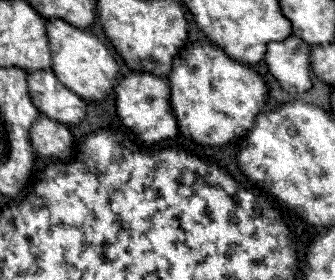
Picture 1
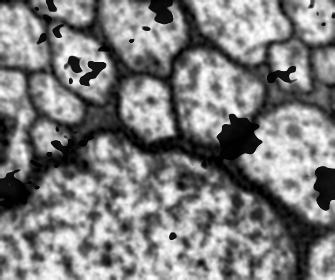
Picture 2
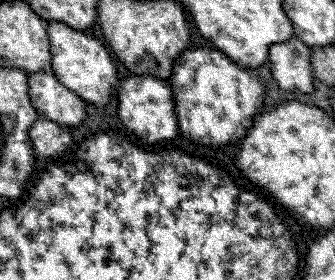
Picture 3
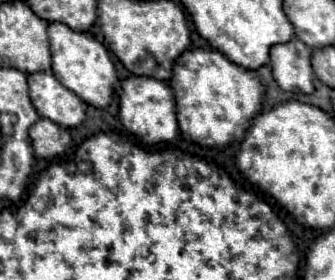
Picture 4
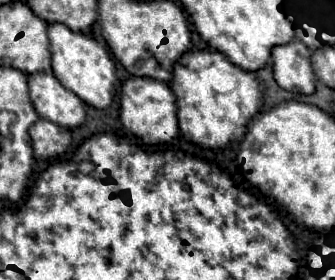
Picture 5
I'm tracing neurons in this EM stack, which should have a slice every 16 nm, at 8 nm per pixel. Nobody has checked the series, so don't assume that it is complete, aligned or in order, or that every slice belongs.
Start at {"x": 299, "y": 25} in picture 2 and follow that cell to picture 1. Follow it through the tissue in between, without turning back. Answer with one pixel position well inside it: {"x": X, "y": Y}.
{"x": 314, "y": 16}

